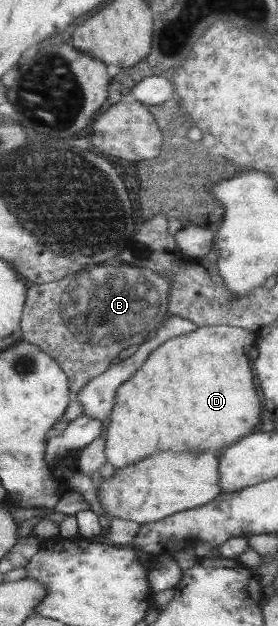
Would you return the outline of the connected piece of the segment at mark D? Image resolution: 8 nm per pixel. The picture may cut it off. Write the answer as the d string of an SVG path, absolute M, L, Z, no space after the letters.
M228 325L200 326L196 327L192 332L169 338L160 346L157 346L149 357L140 365L140 368L128 379L125 380L117 389L112 401L112 409L108 420L103 426L102 436L105 438L103 453L105 461L110 462L113 469L124 469L126 465L132 464L145 456L150 456L151 453L160 452L161 450L171 450L172 452L202 452L203 450L212 450L219 453L226 447L230 447L244 436L251 434L254 426L260 421L260 402L254 391L252 383L252 374L248 368L248 357L245 350L254 345L256 332L247 331L243 328Z

